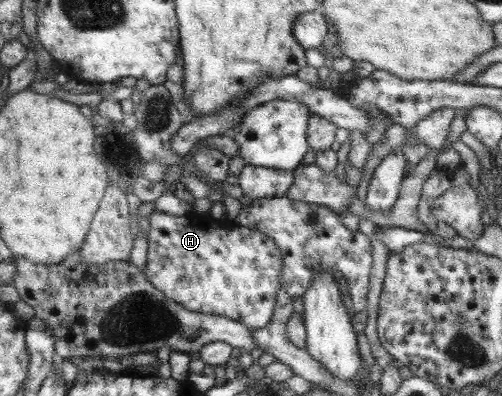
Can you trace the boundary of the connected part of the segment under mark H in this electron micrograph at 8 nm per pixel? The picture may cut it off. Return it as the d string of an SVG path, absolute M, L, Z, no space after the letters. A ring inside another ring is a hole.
M154 210L147 217L149 223L147 230L147 254L143 274L154 286L154 289L160 290L168 301L172 301L176 305L180 305L180 307L186 308L187 310L194 310L198 313L227 317L231 321L242 324L242 326L245 326L250 331L265 328L266 325L270 324L270 321L273 320L274 305L277 304L277 293L281 279L282 255L269 237L252 229L242 227L242 225L228 223L226 219L215 220L208 214L196 215L194 212L191 212L186 213L184 216L175 216Z

